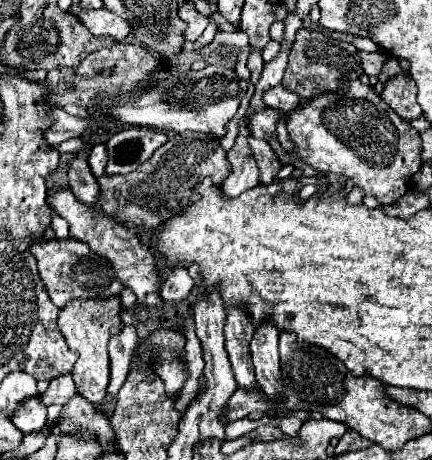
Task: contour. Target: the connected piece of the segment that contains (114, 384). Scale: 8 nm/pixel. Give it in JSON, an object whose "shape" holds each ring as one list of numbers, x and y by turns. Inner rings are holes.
{"shape":[[136,324,122,326,122,330,110,338,110,342,108,342,108,350,110,350,110,384,106,388,108,398,116,398,118,390,122,388,122,382,126,380,130,364,132,364,132,354,134,354,136,342,138,342]]}

